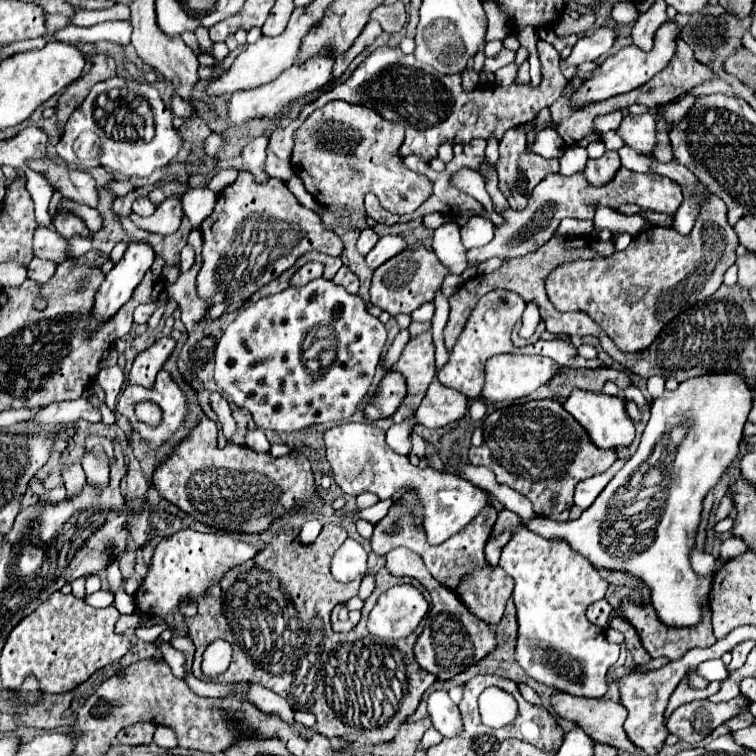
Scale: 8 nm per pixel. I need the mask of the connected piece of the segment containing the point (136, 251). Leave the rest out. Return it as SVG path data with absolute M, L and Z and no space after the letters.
M132 242L128 246L122 260L106 274L106 280L96 294L90 328L96 328L100 322L108 320L110 314L116 314L116 310L120 310L130 300L134 288L142 282L146 270L154 264L154 258L156 252L152 244Z

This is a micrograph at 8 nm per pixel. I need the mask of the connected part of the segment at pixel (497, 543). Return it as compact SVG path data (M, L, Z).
M502 534L498 538L492 538L488 544L486 544L486 560L490 566L496 566L498 564L498 558L500 558L500 546L504 546L504 542L508 542L508 534Z

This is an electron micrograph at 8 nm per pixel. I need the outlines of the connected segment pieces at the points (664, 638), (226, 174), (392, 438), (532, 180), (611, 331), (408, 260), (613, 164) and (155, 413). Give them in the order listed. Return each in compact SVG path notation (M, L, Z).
M624 600L624 606L622 606L620 610L616 610L614 614L624 616L624 618L638 630L638 634L640 634L640 638L642 638L642 644L644 644L644 648L650 652L652 658L666 656L666 658L670 658L670 660L678 660L678 658L682 658L688 650L692 650L692 648L696 648L696 646L706 648L706 646L712 646L712 644L716 642L716 638L714 638L714 634L712 634L711 610L707 605L709 605L709 603L706 604L706 608L704 608L704 622L700 622L700 626L696 626L696 628L680 628L680 630L664 626L664 624L656 618L656 612L652 610L652 606L636 606L636 604L628 602L628 600Z
M224 168L224 170L220 170L220 172L212 178L212 182L208 184L208 188L210 188L212 192L222 192L226 186L230 186L232 182L236 182L236 178L238 178L238 170L236 170L236 168Z
M410 422L394 424L394 426L386 432L386 442L388 442L388 446L390 446L394 452L408 456L410 450L412 450L410 434L412 434L412 426L410 426Z
M524 124L522 126L514 126L510 130L504 132L502 140L500 140L500 158L498 158L498 180L500 182L510 182L510 208L512 210L524 210L528 204L528 194L534 190L534 186L550 172L558 172L560 170L560 160L558 158L542 158L538 154L534 154L528 146L528 134Z
M702 183L697 184L694 193L704 200L708 196L708 204L703 206L702 216L696 220L688 236L676 232L674 228L648 228L642 234L634 236L634 240L626 250L620 252L616 250L608 258L577 260L558 266L546 280L546 292L552 304L560 312L570 312L570 310L586 312L592 320L596 320L596 324L614 340L614 344L622 352L646 350L660 334L660 330L672 318L676 318L676 314L688 310L690 306L694 306L704 298L710 298L720 288L724 272L736 262L738 236L734 234L734 228L728 224L726 204L712 192L708 192Z
M422 242L414 244L374 270L372 284L370 284L370 302L386 310L390 316L412 314L418 306L434 300L448 272L450 270L438 260L434 250L426 248Z
M606 150L602 158L590 158L584 174L588 178L588 182L592 182L594 186L602 186L604 182L610 182L612 176L618 172L620 168L620 156L614 150Z
M150 401L138 402L134 406L134 412L136 412L136 418L140 422L146 422L151 426L157 426L162 419L162 411L160 407Z

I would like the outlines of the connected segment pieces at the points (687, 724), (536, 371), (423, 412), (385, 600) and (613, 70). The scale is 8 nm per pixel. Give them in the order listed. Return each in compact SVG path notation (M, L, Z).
M742 694L729 702L718 702L718 704L710 700L692 700L672 712L666 728L680 740L696 746L722 722L740 714L742 702L745 708L746 700Z
M496 354L486 362L486 384L482 390L482 396L490 402L502 402L502 400L516 400L522 396L528 396L542 384L548 384L556 372L558 364L552 358L544 356L516 356L516 354Z
M434 378L416 412L416 424L422 424L426 428L440 428L452 424L466 414L466 406L468 400L464 394L444 386L438 378Z
M398 584L380 594L376 606L368 616L368 632L375 640L400 640L408 638L424 614L428 602L412 584Z
M668 20L668 22L660 24L660 28L656 30L652 50L644 52L642 48L638 48L638 46L632 44L632 46L622 48L618 54L608 56L608 58L594 70L594 76L584 82L584 86L580 88L580 92L572 96L572 104L574 104L576 108L580 108L580 106L586 106L586 104L596 102L596 100L606 100L606 98L616 96L616 94L626 94L626 92L630 92L630 90L646 84L648 80L652 80L652 78L654 78L656 74L660 74L660 72L670 64L670 60L674 58L674 54L676 54L676 40L680 38L680 30L682 30L682 26L680 26L678 22Z

